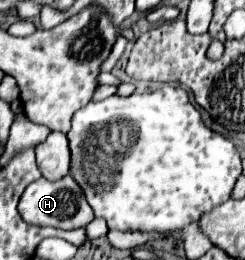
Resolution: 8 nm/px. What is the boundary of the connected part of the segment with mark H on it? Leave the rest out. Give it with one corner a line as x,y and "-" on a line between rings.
44,176
38,178
24,190
20,204
18,204
18,212
28,224
56,226
56,228
64,228
64,230
80,228
80,226
86,226
90,220
94,220
92,208
88,208
88,202
84,200
84,192
72,176
64,176
54,182

